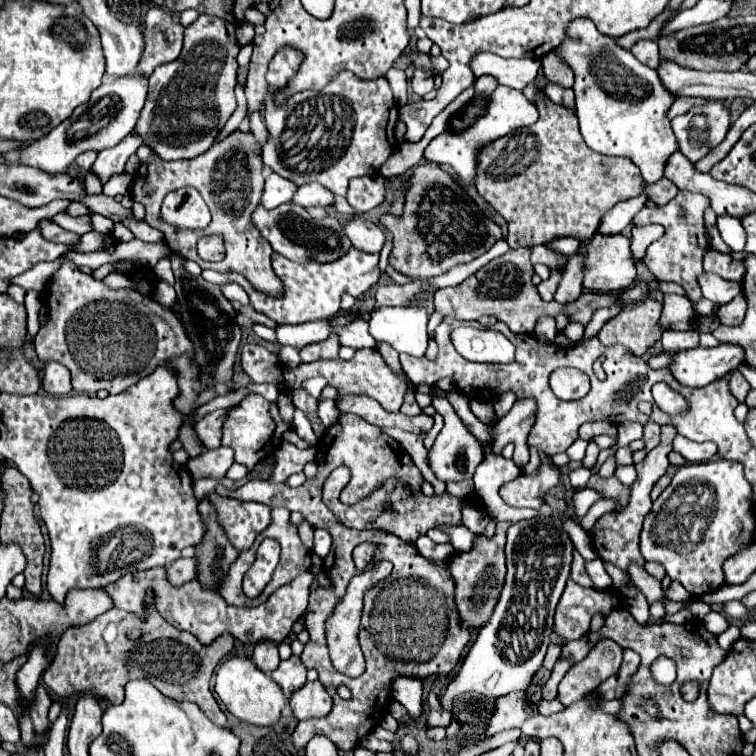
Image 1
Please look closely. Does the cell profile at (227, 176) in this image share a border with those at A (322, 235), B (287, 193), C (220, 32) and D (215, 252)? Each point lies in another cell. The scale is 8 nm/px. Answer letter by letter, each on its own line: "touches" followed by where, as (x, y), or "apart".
A: touches (259, 229)
B: touches (263, 189)
C: touches (183, 159)
D: touches (208, 259)

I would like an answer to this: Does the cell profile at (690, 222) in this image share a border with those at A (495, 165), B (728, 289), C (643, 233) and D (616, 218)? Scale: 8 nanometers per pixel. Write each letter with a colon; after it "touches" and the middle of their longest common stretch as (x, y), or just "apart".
A: touches (669, 201)
B: touches (699, 285)
C: touches (656, 240)
D: touches (637, 212)

